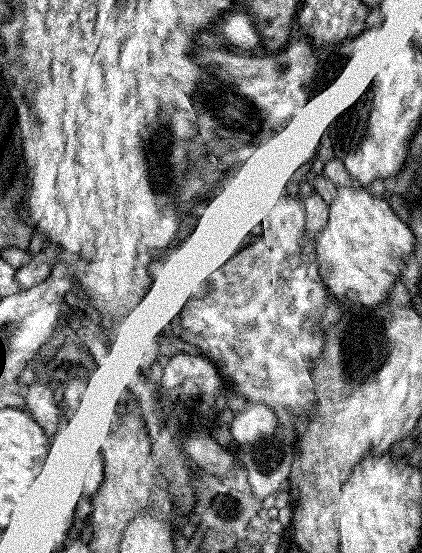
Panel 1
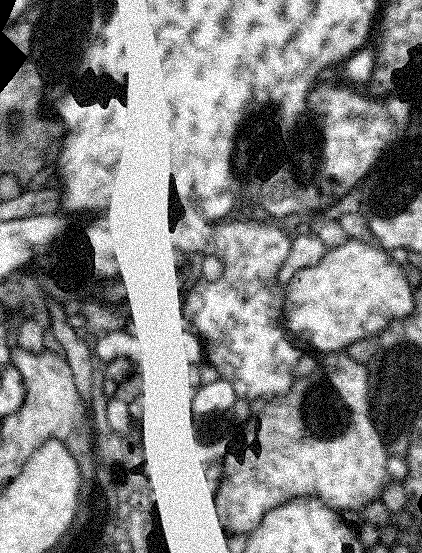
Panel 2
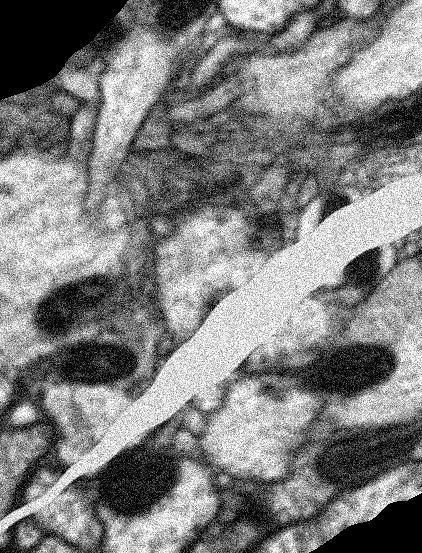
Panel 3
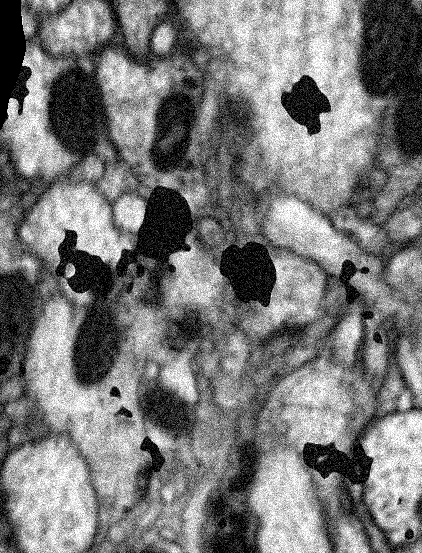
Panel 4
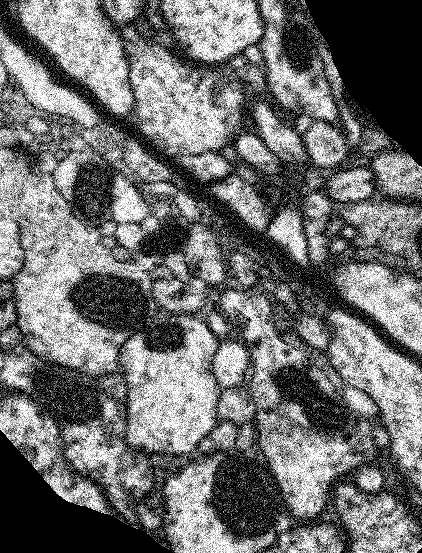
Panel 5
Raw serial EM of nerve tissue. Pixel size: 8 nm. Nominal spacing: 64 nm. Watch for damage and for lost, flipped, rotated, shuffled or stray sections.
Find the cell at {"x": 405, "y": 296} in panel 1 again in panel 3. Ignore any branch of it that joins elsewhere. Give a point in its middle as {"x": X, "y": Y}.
{"x": 321, "y": 430}

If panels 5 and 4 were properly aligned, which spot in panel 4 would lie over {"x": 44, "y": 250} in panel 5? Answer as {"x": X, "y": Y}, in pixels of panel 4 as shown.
{"x": 92, "y": 429}

